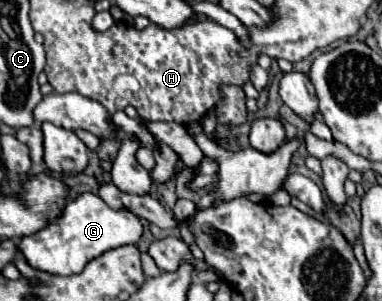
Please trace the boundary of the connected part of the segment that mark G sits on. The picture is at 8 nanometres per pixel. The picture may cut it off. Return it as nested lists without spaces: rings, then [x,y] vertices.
[[[83,193],[77,199],[69,201],[63,209],[63,215],[51,221],[45,229],[21,237],[17,247],[33,269],[53,275],[73,275],[83,271],[83,267],[91,259],[103,255],[105,251],[137,243],[141,233],[143,233],[143,225],[131,211],[127,209],[115,211],[107,207],[107,203],[103,203],[103,199],[99,199],[97,195]]]

